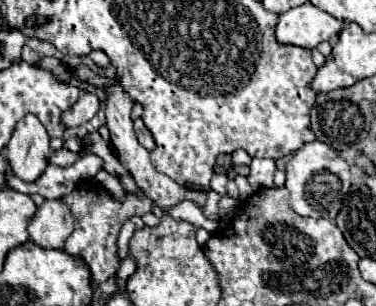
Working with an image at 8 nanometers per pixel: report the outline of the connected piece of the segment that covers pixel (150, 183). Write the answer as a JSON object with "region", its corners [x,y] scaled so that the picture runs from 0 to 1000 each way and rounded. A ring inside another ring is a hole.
{"region":[[[199,212],[194,219],[194,245],[210,258],[210,265],[226,265],[247,284],[269,284],[285,297],[285,330],[279,330],[279,376],[285,376],[285,415],[295,428],[295,474],[322,526],[322,539],[354,572],[364,611],[375,611],[434,690],[444,690],[449,676],[481,663],[481,657],[513,657],[519,670],[540,676],[545,657],[551,657],[551,631],[540,624],[513,624],[513,618],[492,618],[481,605],[471,605],[455,578],[444,578],[439,565],[423,565],[407,539],[402,539],[402,520],[396,520],[396,493],[386,480],[370,474],[364,448],[359,448],[359,428],[354,428],[354,389],[348,389],[348,350],[354,350],[354,324],[338,310],[338,297],[322,284],[316,258],[301,252],[279,252],[279,245],[263,245],[253,239],[242,219],[231,212]]]}

